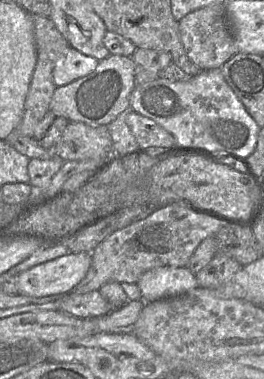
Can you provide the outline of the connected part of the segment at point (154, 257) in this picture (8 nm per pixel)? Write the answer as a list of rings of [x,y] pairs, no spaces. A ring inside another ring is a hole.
[[[185,202],[158,207],[144,219],[115,231],[100,242],[91,253],[92,262],[86,276],[69,293],[96,291],[108,282],[136,284],[143,273],[158,267],[185,267],[198,245],[225,224],[223,219]]]

